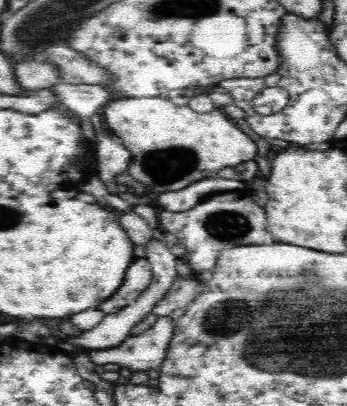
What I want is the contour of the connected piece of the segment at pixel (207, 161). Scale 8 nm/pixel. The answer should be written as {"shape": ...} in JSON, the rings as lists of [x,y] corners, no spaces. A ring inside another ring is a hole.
{"shape":[[[118,97],[102,108],[102,114],[110,131],[128,151],[132,151],[132,163],[128,165],[128,173],[155,193],[184,189],[190,183],[200,181],[222,167],[234,167],[242,161],[254,159],[256,155],[254,141],[220,111],[196,113],[188,106],[176,107],[172,101],[162,97],[132,97],[132,99]]]}

